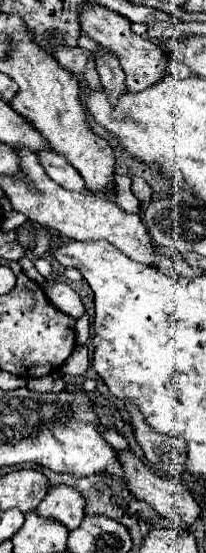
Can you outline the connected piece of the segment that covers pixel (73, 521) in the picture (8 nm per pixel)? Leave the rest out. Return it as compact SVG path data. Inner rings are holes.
M58 486L48 490L44 500L38 504L36 514L42 518L58 520L68 530L74 530L84 518L84 506L86 500L82 500L82 494L78 490L70 486Z

